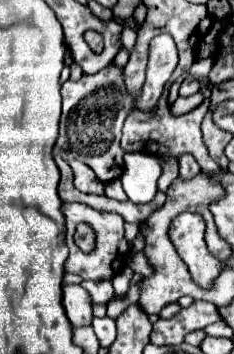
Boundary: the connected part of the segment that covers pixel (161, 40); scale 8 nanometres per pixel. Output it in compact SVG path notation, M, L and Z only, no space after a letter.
M159 34L151 40L149 48L149 66L147 80L143 84L143 92L139 97L137 108L143 112L153 112L157 108L157 100L163 94L163 86L171 78L177 66L177 48L171 36Z

